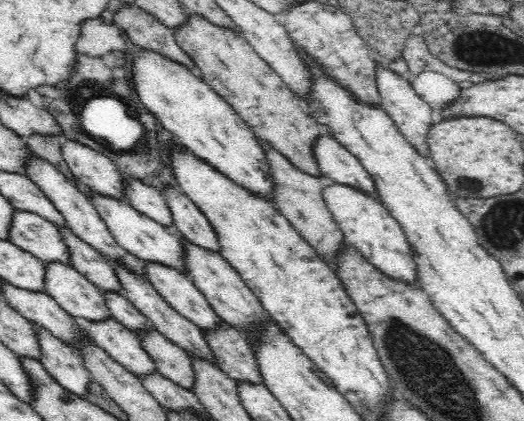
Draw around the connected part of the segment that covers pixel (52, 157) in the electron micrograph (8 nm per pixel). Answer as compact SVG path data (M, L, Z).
M41 135L23 136L28 149L43 162L51 164L67 181L73 185L77 183L77 178L70 172L62 157L61 146L63 139L55 137L41 137Z

